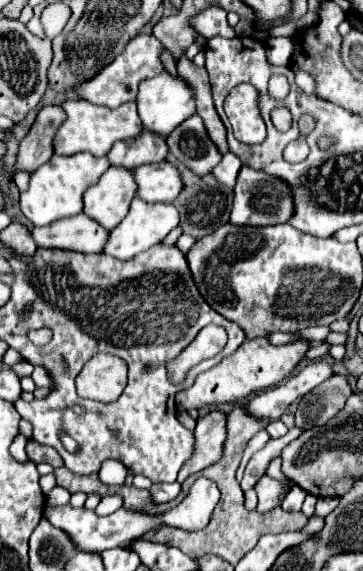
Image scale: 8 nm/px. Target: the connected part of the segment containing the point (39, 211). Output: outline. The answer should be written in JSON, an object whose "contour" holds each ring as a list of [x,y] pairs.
{"contour":[[[80,152],[74,156],[52,156],[46,164],[38,168],[30,176],[30,188],[20,194],[20,210],[22,214],[34,224],[34,226],[44,226],[50,224],[52,220],[66,218],[66,216],[76,216],[82,212],[82,194],[88,186],[96,184],[98,178],[108,170],[108,160],[106,158],[96,158],[92,154]]]}

